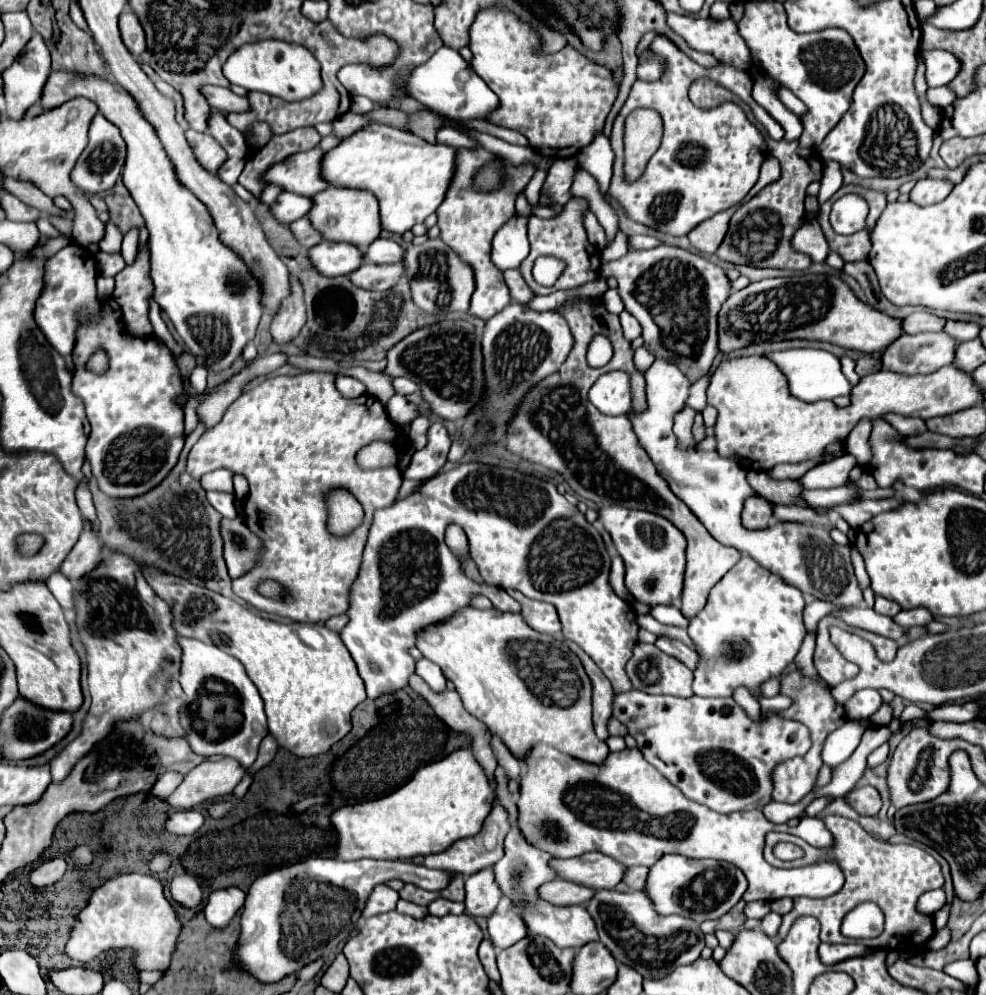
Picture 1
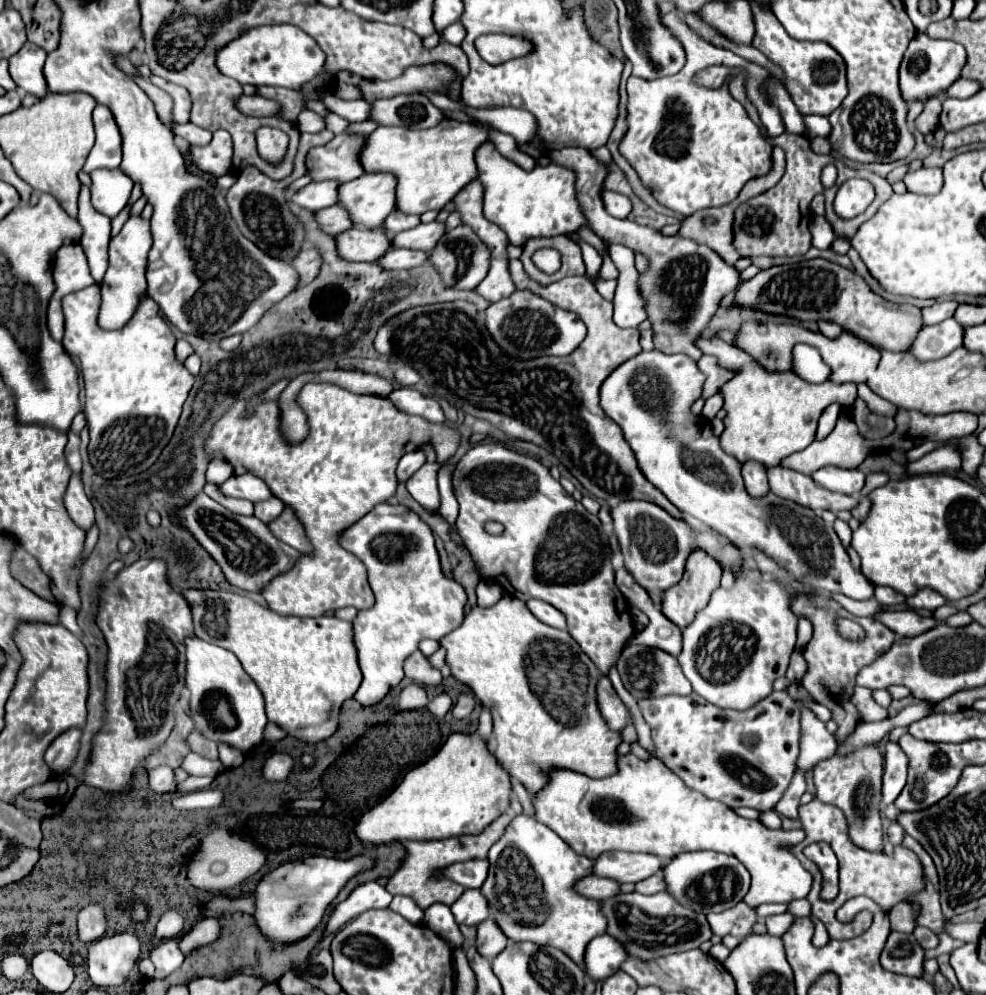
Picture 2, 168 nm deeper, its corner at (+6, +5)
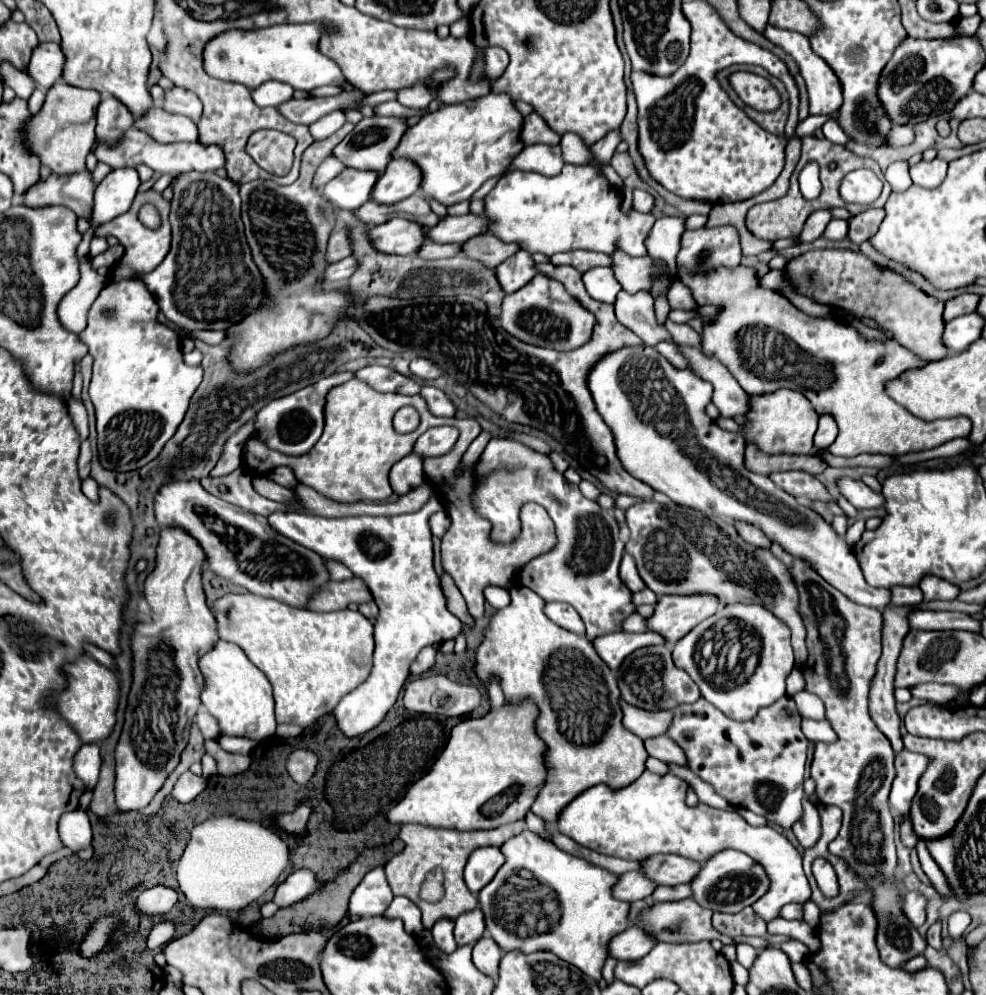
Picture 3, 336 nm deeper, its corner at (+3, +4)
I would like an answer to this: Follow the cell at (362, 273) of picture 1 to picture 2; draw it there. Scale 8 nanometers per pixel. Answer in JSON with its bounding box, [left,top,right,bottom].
[379,249,427,269]

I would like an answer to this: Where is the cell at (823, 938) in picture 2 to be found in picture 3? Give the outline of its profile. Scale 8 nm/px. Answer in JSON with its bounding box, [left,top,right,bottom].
[780,940,808,962]

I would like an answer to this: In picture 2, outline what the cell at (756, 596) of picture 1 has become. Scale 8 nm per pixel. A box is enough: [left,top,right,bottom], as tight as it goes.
[679,569,797,709]

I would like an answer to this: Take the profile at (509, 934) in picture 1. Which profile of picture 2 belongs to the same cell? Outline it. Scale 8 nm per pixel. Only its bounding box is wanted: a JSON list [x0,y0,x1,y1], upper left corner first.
[475,919,507,961]

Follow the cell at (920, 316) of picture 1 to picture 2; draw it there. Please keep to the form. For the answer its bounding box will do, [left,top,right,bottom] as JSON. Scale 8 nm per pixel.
[923,301,959,325]

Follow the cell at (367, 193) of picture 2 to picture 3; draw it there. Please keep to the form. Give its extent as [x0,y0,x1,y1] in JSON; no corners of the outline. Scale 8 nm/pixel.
[370,158,422,206]

